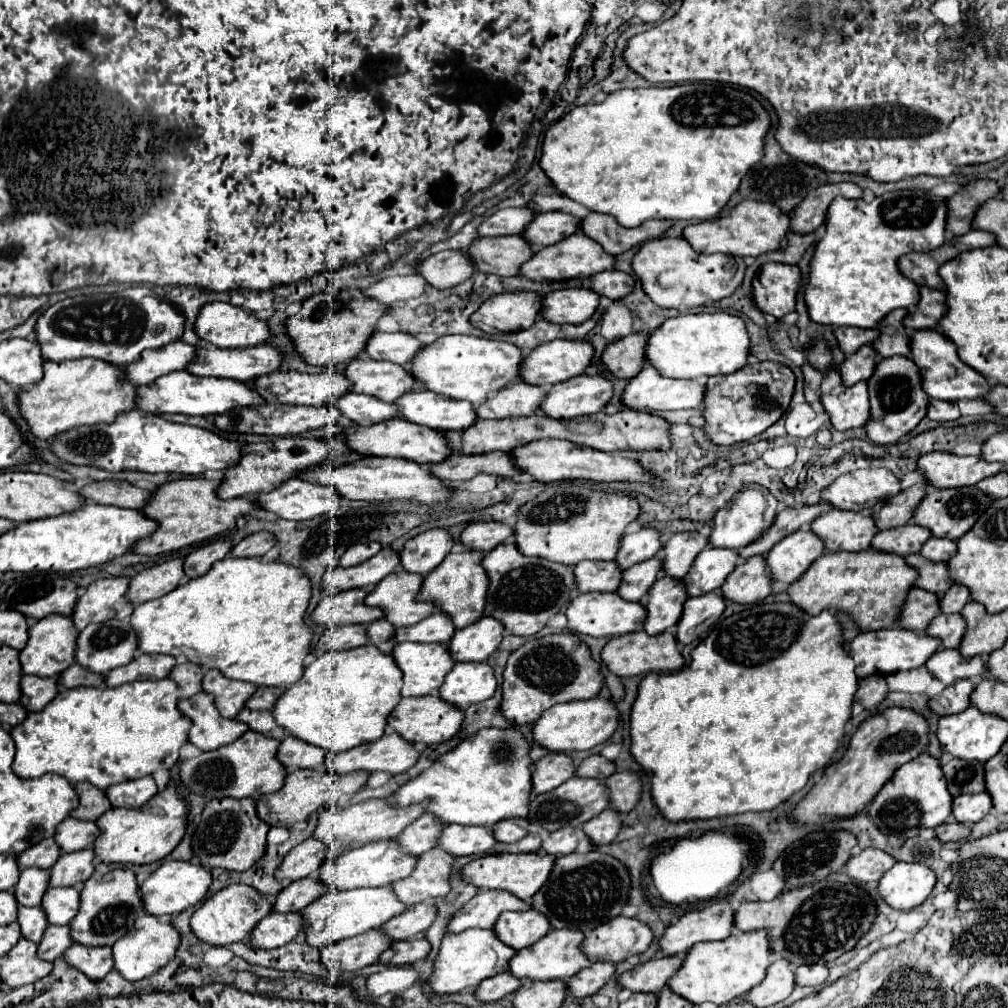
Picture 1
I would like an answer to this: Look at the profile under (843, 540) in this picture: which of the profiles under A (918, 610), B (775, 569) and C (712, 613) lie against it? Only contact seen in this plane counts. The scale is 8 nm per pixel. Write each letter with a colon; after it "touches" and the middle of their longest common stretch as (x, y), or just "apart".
A: apart
B: touches (819, 537)
C: apart

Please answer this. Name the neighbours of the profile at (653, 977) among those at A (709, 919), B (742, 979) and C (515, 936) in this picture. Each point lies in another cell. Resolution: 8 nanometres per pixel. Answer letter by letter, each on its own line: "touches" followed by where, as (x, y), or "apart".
A: touches (672, 954)
B: touches (677, 971)
C: apart

